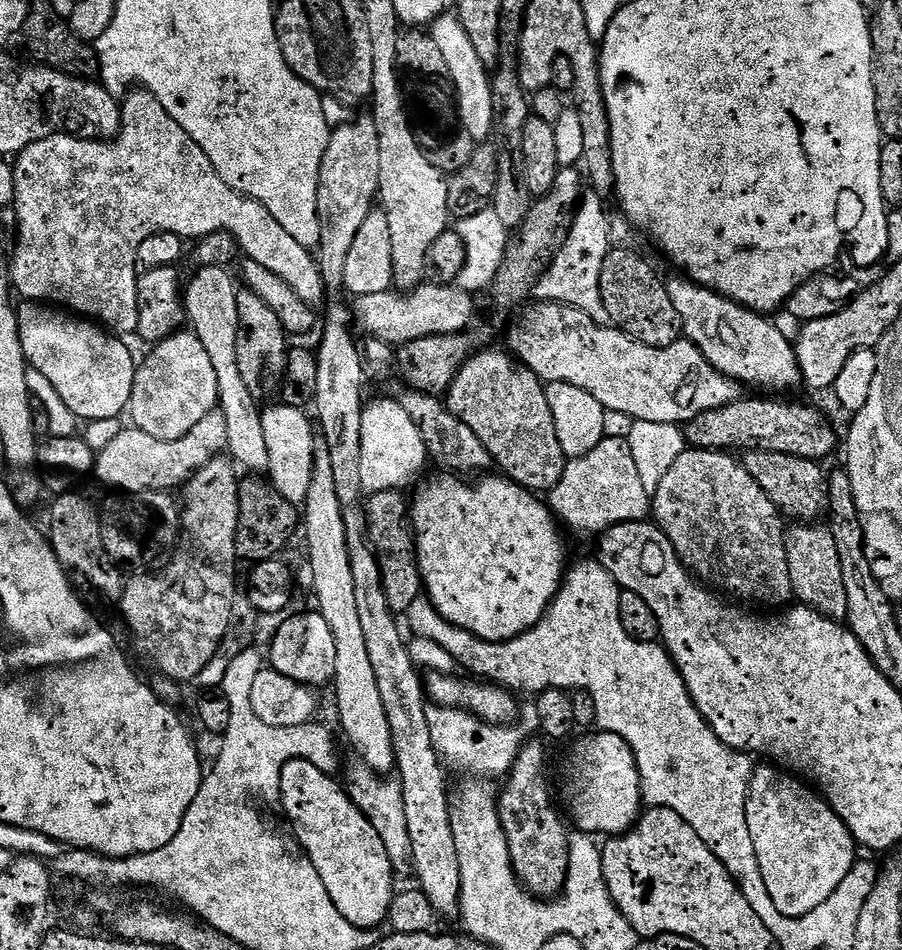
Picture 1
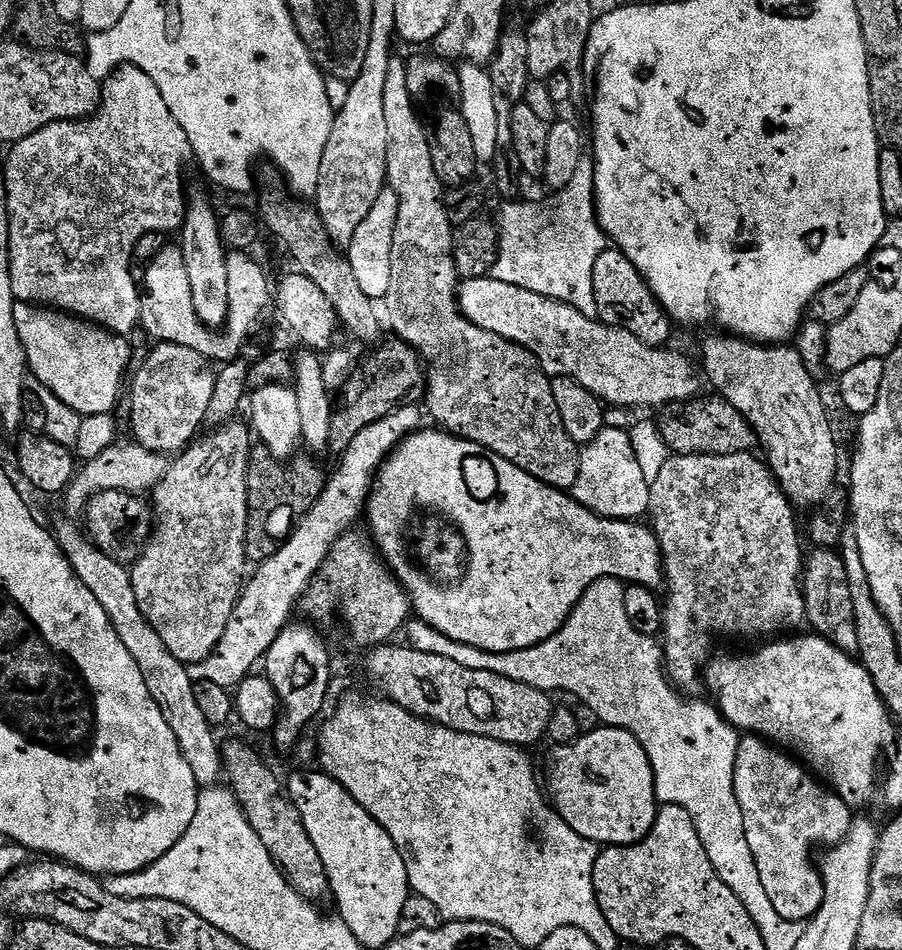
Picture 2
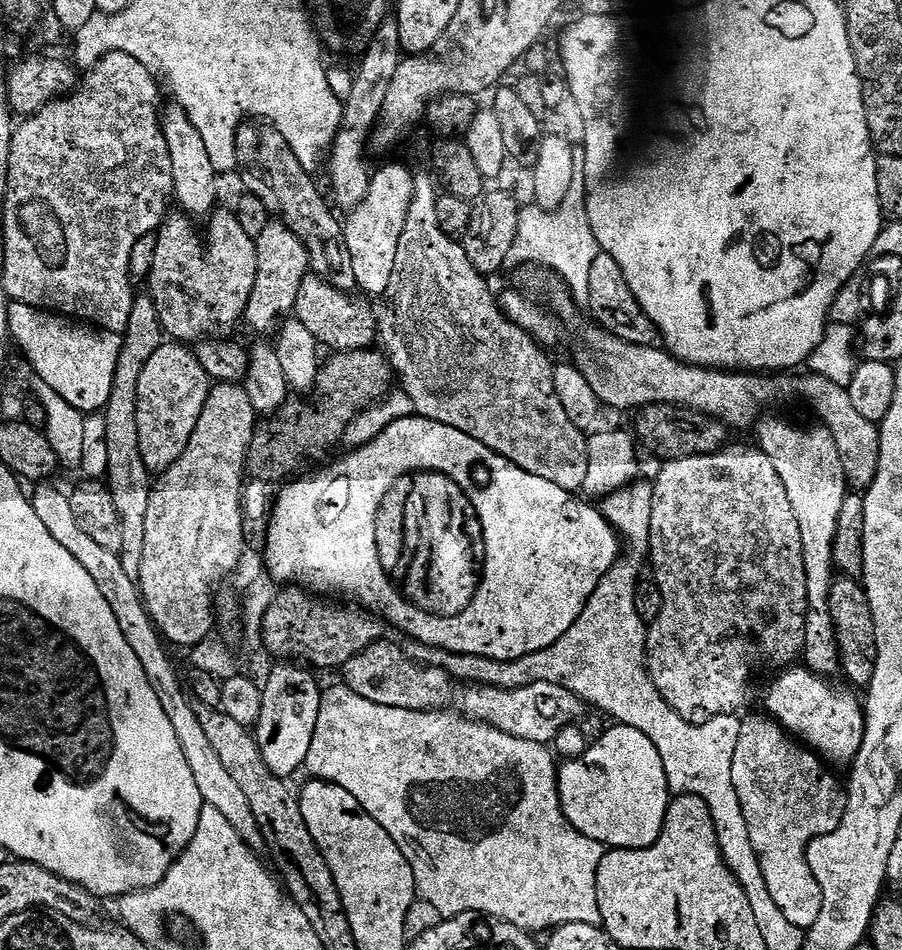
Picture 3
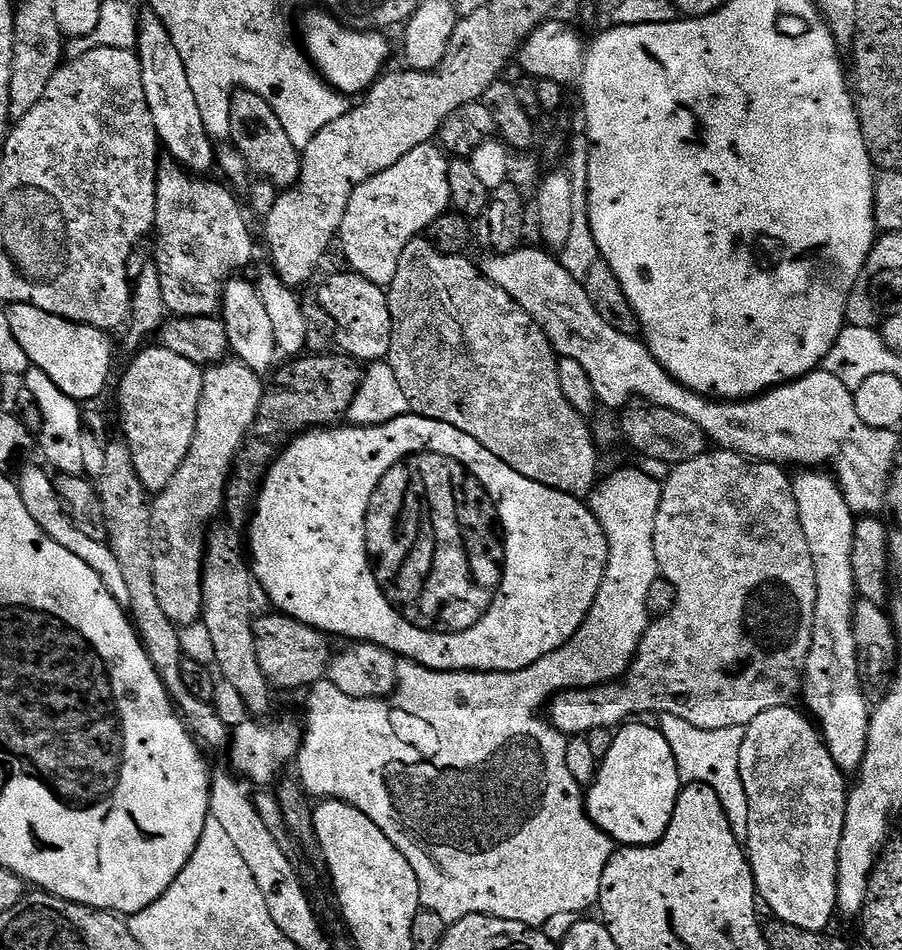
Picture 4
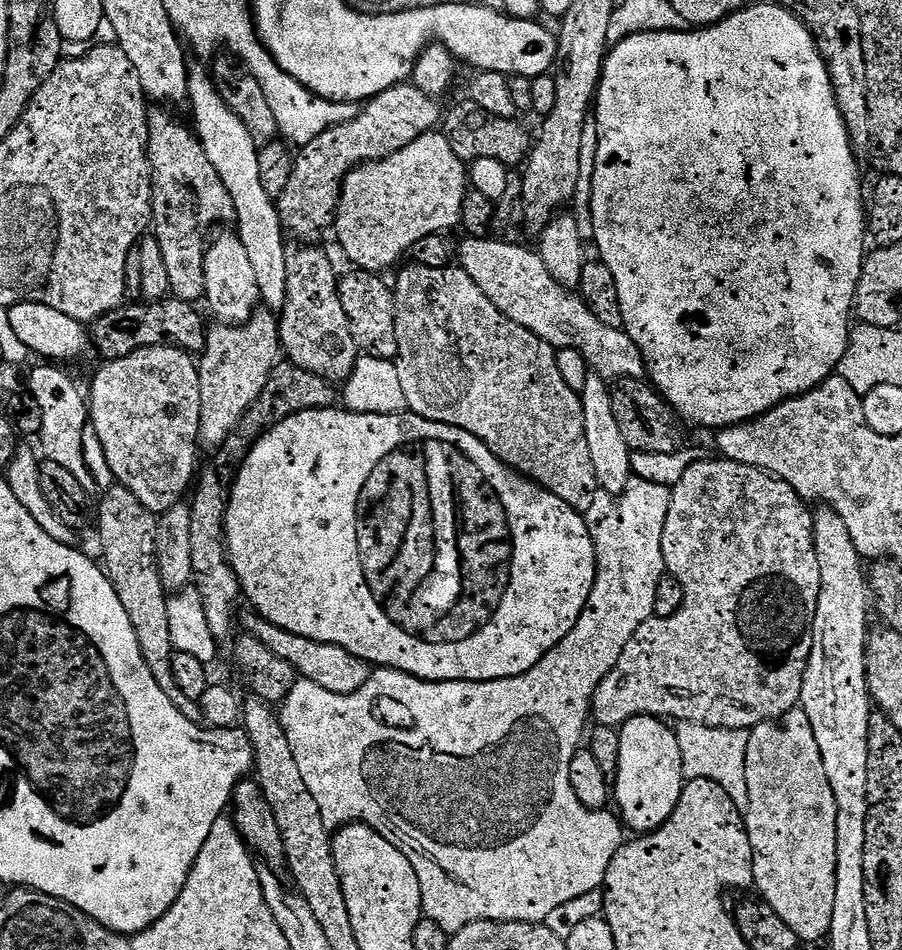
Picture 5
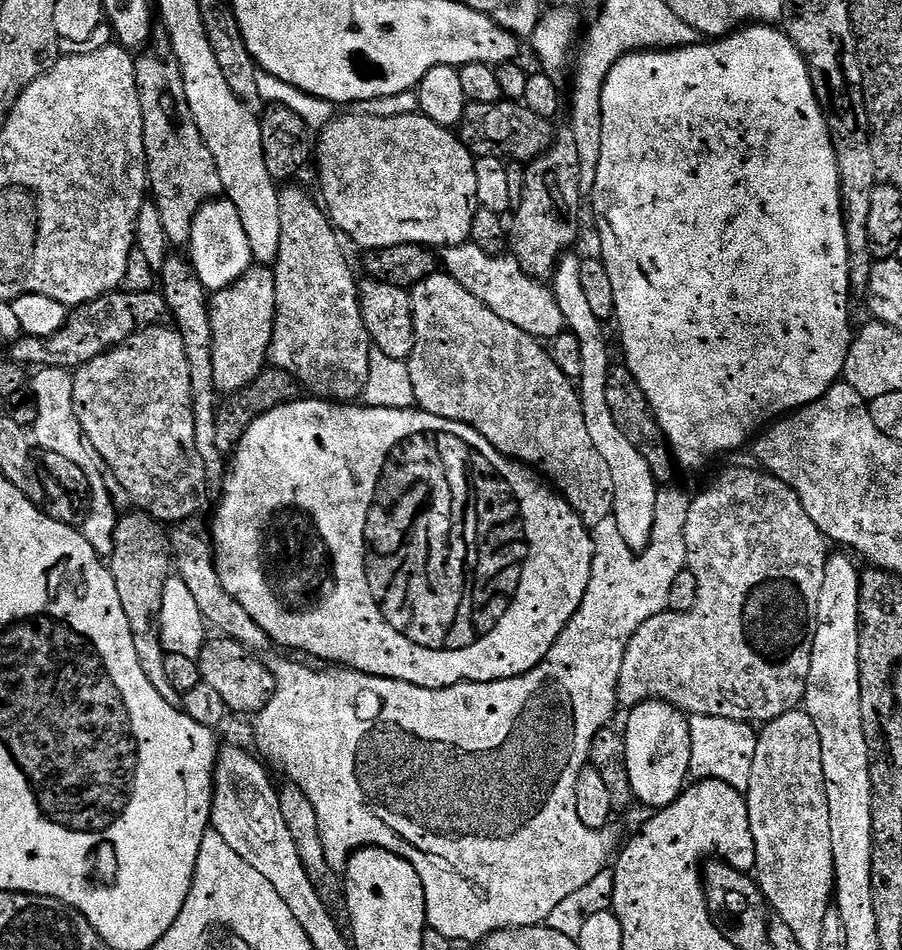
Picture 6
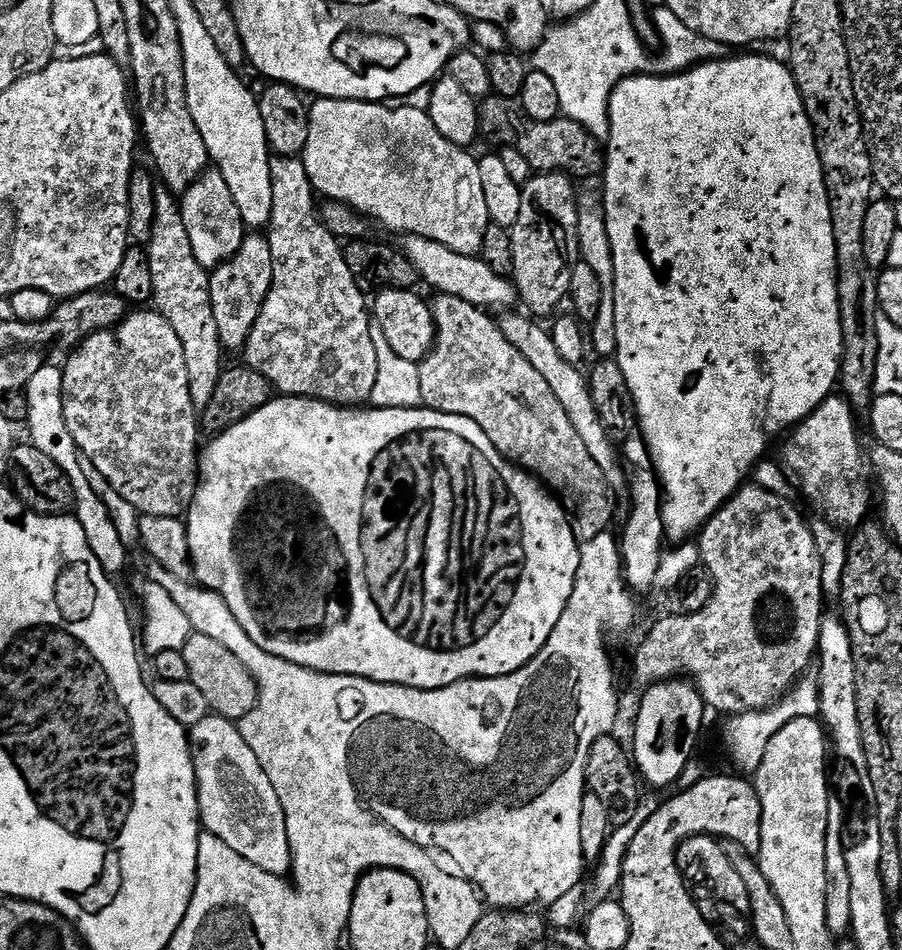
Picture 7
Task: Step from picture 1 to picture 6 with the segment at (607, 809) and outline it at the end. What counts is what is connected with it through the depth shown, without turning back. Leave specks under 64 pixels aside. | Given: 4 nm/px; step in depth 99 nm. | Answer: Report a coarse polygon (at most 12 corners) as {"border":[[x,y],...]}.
{"border":[[647,700],[622,728],[633,797],[673,804],[690,773],[690,720]]}

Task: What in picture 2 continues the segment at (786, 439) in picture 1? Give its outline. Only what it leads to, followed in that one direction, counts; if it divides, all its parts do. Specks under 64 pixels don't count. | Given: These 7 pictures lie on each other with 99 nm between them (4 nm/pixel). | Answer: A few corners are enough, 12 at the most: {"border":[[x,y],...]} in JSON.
{"border":[[719,394],[659,409],[669,453],[752,452],[756,431]]}

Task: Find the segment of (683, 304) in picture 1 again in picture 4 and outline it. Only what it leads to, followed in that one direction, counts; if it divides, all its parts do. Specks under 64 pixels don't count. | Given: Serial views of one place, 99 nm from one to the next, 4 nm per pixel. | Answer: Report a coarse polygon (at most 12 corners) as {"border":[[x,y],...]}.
{"border":[[835,475],[794,502],[818,586],[802,700],[841,772],[866,754],[857,517]]}

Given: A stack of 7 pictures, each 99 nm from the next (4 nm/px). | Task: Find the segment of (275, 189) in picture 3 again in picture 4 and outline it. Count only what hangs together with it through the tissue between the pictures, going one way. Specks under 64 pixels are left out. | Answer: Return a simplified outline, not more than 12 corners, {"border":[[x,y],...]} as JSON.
{"border":[[233,92],[231,143],[259,179],[287,190],[301,149],[274,106]]}

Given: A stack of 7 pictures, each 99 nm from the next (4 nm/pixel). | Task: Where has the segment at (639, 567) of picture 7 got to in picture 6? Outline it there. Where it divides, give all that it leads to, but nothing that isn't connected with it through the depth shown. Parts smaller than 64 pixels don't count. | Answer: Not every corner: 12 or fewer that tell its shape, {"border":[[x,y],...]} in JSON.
{"border":[[581,257],[556,263],[550,287],[582,350],[586,430],[610,466],[611,519],[645,552],[656,476],[606,403],[605,325],[582,287]]}

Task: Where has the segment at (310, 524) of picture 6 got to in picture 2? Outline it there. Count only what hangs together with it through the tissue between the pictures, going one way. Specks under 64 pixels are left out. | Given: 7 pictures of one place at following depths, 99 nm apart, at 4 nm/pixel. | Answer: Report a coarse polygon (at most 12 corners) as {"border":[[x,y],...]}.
{"border":[[451,432],[391,449],[367,527],[411,611],[526,650],[651,527]]}

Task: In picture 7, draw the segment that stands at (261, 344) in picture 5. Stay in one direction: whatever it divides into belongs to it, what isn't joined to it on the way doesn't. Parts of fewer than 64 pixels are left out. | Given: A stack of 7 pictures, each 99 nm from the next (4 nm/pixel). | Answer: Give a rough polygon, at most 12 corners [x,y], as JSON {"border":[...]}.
{"border":[[267,235],[211,273],[220,341],[246,346],[272,293]]}

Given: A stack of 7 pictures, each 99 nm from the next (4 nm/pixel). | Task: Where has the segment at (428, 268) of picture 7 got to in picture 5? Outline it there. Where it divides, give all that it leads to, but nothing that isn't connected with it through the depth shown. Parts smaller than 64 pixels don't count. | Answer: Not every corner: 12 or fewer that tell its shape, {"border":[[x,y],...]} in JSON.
{"border":[[458,244],[478,290],[603,380],[645,379],[623,328],[602,326],[539,251]]}

